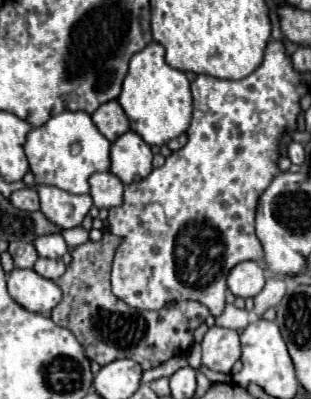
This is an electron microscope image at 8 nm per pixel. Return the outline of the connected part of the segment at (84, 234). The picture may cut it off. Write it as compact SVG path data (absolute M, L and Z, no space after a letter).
M82 227L70 229L70 231L62 233L62 235L64 235L64 239L68 241L68 245L70 245L70 247L78 247L78 245L82 245L82 243L86 243L86 241L88 241L88 231L86 231L86 229L82 229Z

